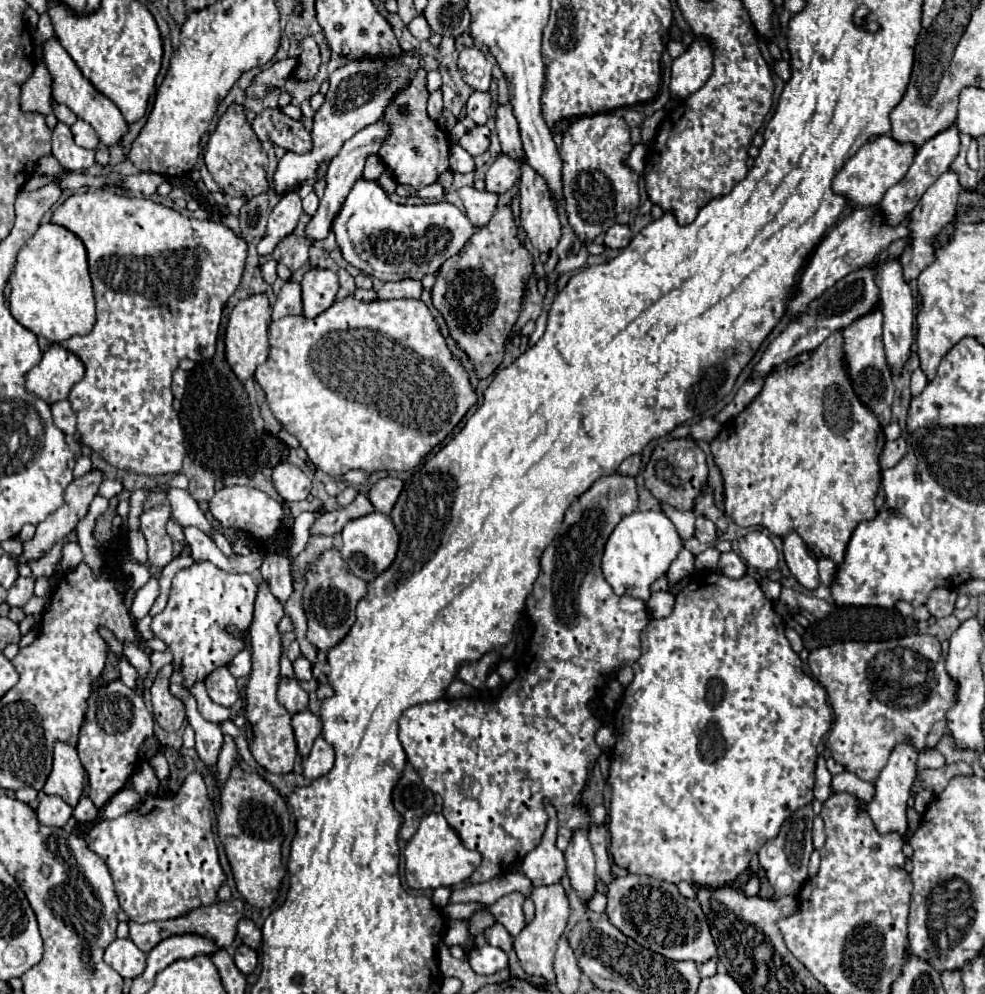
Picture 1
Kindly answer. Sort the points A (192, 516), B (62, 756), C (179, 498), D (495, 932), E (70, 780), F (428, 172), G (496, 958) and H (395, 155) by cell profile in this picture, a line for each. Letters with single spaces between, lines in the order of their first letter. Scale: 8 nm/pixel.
A C
B E
D
F H
G

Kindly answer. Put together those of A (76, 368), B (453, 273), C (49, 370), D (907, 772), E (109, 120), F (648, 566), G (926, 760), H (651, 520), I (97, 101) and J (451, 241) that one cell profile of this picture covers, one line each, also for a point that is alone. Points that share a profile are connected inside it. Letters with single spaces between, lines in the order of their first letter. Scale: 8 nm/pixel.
A C
B
D
E I
F H
G
J

